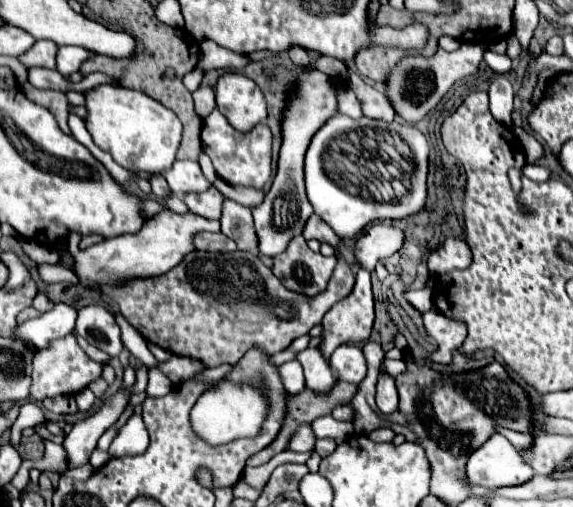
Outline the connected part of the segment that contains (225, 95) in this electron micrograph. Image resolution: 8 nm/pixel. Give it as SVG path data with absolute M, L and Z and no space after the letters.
M224 73L218 77L214 91L218 109L238 131L248 131L266 119L266 99L250 77Z

